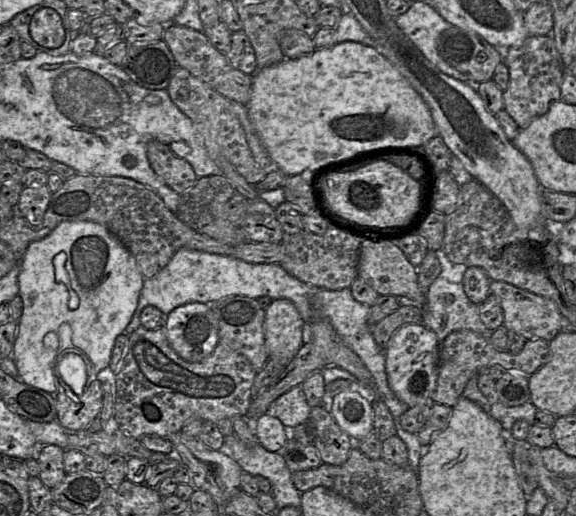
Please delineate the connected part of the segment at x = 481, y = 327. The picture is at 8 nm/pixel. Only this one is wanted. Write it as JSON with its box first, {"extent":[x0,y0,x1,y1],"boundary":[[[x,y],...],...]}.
{"extent":[421,276,493,342],"boundary":[[[440,276],[429,286],[426,293],[421,322],[437,335],[439,342],[442,342],[450,333],[458,330],[471,330],[485,337],[489,337],[493,332],[482,323],[479,316],[479,306],[468,299],[462,282],[452,283]]]}

